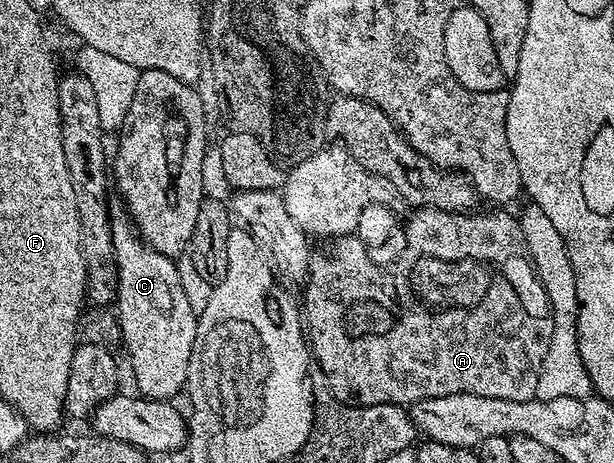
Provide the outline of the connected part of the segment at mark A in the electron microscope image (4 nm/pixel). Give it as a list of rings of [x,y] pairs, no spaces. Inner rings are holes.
[[[416,209],[411,212],[412,216],[408,219],[408,225],[403,228],[405,233],[405,248],[397,257],[396,262],[391,266],[380,266],[368,261],[367,258],[361,259],[320,259],[318,258],[311,264],[311,270],[307,275],[307,280],[303,285],[302,292],[302,315],[306,320],[306,335],[310,340],[310,351],[314,356],[314,363],[320,366],[320,371],[324,374],[327,390],[331,391],[334,398],[339,403],[350,403],[358,407],[369,407],[370,405],[378,405],[379,403],[399,403],[401,405],[411,405],[419,401],[419,399],[433,399],[434,397],[446,397],[454,393],[470,393],[478,397],[498,397],[502,401],[530,401],[536,398],[536,390],[538,389],[538,373],[542,369],[542,361],[546,357],[546,349],[550,345],[550,337],[552,336],[552,307],[548,304],[548,298],[544,292],[544,287],[540,283],[540,278],[536,275],[536,270],[532,267],[532,260],[528,258],[528,251],[524,248],[524,238],[522,237],[522,229],[520,228],[520,220],[515,214],[507,215],[504,209],[488,209],[492,211],[484,211],[481,215],[477,213],[461,213],[459,211],[439,211],[438,209]],[[395,291],[408,291],[408,295],[412,299],[388,299]]]

